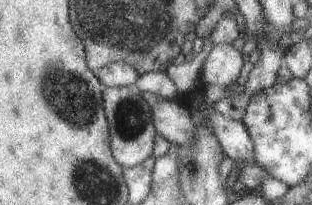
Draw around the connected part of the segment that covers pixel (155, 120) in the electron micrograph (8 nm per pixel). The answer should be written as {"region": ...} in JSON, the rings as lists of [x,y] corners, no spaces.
{"region":[[[174,99],[162,100],[150,106],[151,123],[157,135],[169,144],[184,146],[191,144],[196,128],[185,107],[177,105]]]}

